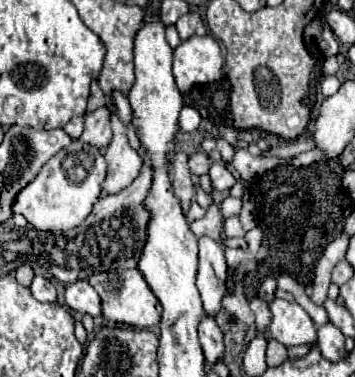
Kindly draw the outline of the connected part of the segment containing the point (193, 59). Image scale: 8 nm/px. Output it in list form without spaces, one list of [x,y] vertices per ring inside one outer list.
[[[190,36],[174,50],[174,76],[180,92],[194,84],[210,84],[222,78],[220,44],[210,36]]]

